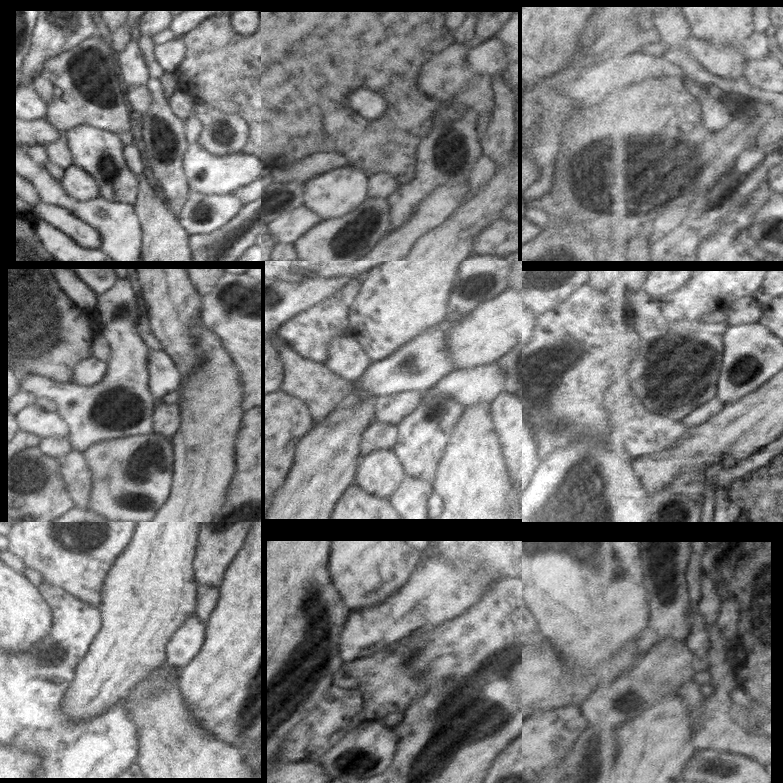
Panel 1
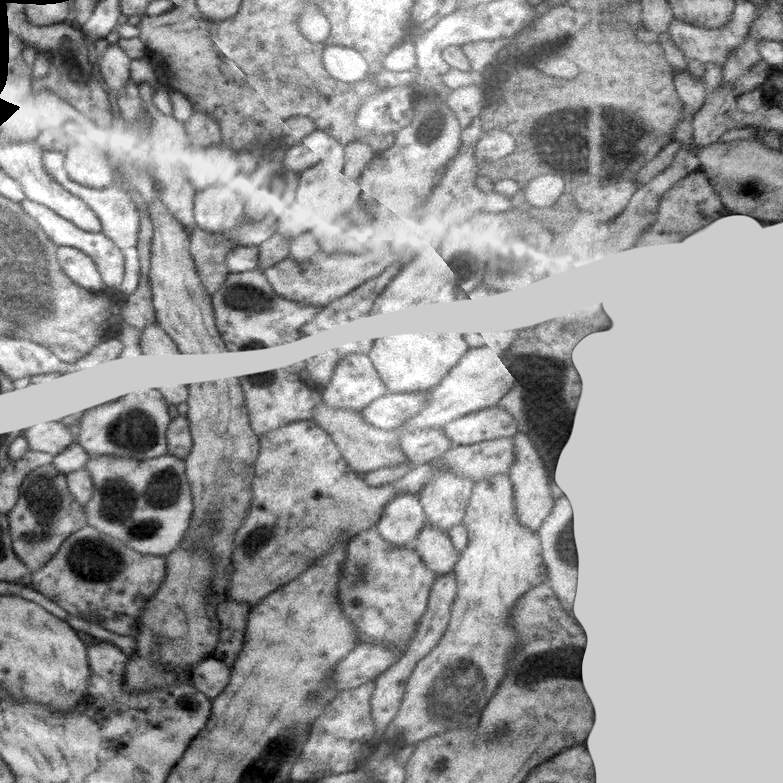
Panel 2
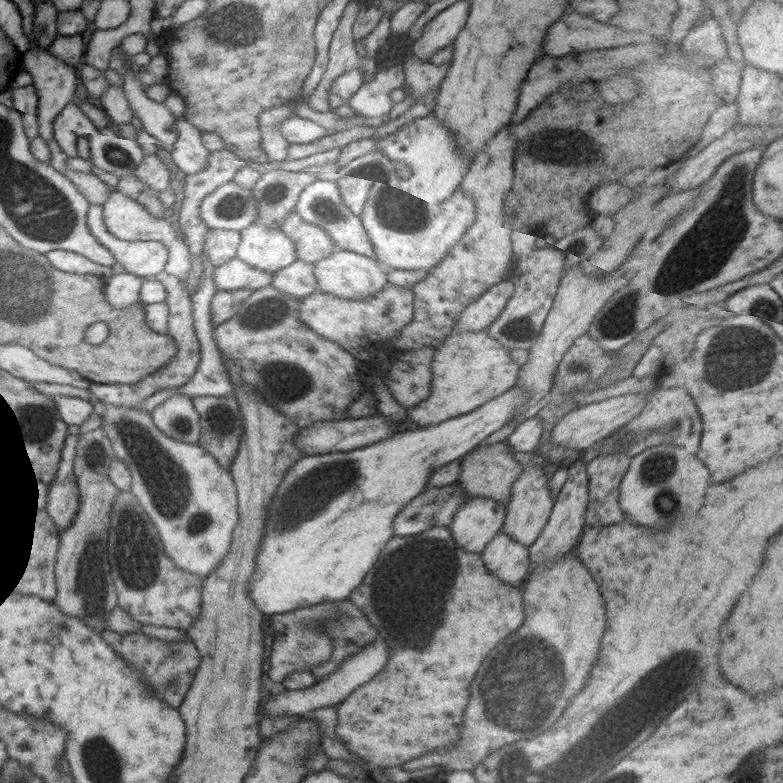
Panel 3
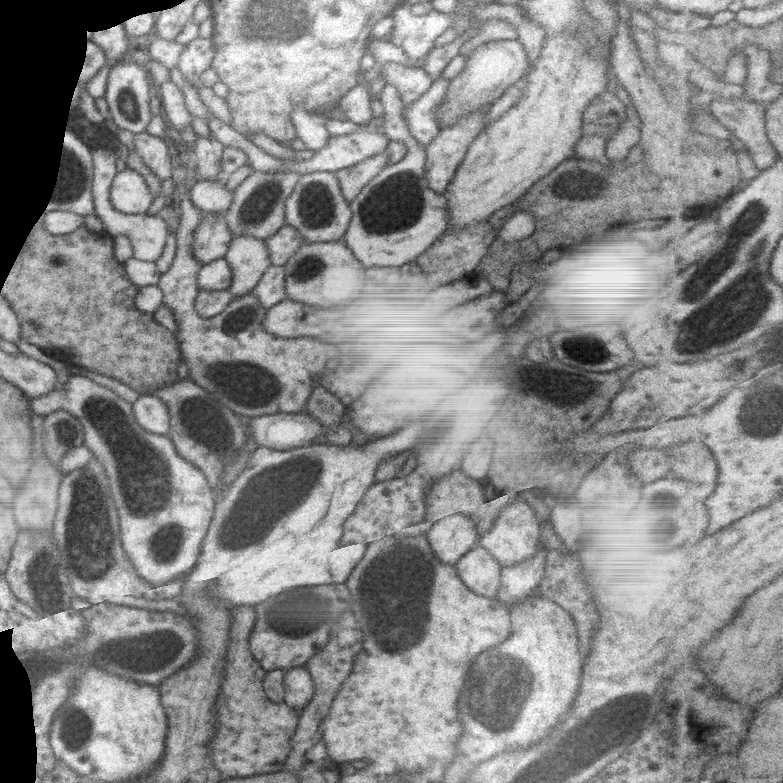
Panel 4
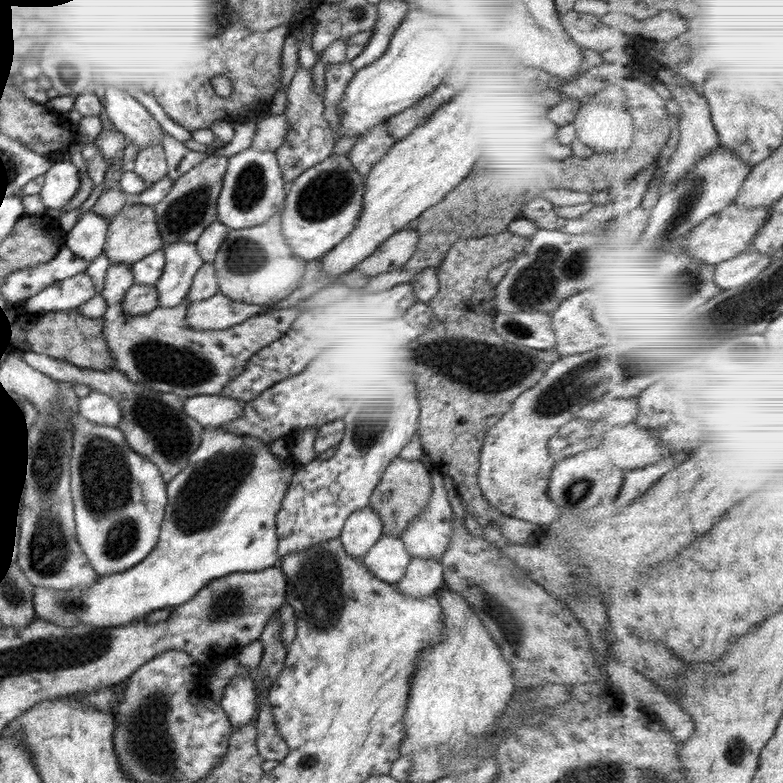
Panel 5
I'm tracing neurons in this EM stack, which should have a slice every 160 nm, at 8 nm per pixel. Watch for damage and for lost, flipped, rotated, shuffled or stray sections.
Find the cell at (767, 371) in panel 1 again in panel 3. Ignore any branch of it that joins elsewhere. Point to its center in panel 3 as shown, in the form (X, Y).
(759, 308)

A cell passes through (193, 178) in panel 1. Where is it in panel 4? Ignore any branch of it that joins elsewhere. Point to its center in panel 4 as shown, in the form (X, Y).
(211, 196)

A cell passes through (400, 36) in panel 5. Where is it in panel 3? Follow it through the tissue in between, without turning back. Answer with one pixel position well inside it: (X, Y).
(442, 30)

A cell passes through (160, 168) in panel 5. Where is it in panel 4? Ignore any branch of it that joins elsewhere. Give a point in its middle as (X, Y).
(206, 151)

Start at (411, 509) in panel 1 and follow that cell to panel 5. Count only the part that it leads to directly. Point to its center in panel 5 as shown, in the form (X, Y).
(388, 561)

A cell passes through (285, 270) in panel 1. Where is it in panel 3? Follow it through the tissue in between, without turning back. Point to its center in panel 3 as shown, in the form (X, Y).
(355, 325)

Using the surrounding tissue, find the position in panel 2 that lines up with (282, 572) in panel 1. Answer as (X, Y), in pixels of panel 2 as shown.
(302, 589)

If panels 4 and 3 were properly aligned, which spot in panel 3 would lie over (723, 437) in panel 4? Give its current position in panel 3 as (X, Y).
(706, 389)

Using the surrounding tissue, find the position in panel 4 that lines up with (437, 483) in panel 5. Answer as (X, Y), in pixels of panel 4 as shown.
(534, 500)

